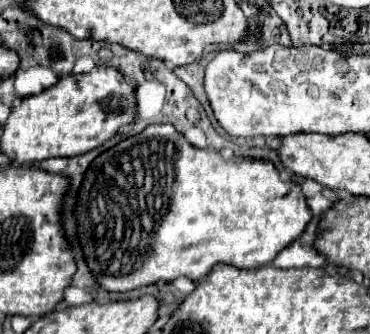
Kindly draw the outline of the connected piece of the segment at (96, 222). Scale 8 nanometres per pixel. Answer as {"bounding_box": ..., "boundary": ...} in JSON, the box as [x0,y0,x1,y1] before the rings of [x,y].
{"bounding_box":[74,123,312,291],"boundary":[[[168,123],[148,125],[142,133],[102,151],[84,173],[74,215],[84,261],[96,283],[106,291],[132,291],[176,277],[198,281],[216,263],[228,263],[238,269],[264,267],[272,263],[280,249],[300,237],[312,217],[300,185],[282,181],[272,163],[250,157],[222,161],[218,151],[192,147]]]}

